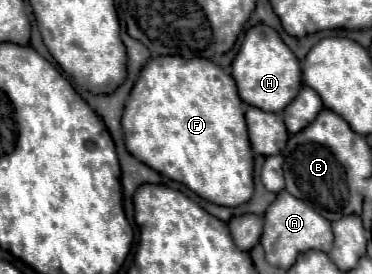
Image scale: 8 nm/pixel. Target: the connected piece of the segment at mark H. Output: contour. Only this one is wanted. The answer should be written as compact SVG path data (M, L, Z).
M257 24L245 32L245 40L241 44L241 50L237 52L231 74L237 82L239 96L245 104L251 104L255 108L267 110L267 112L281 112L293 96L297 96L301 88L301 68L297 56L285 46L281 36L275 28L267 24Z

